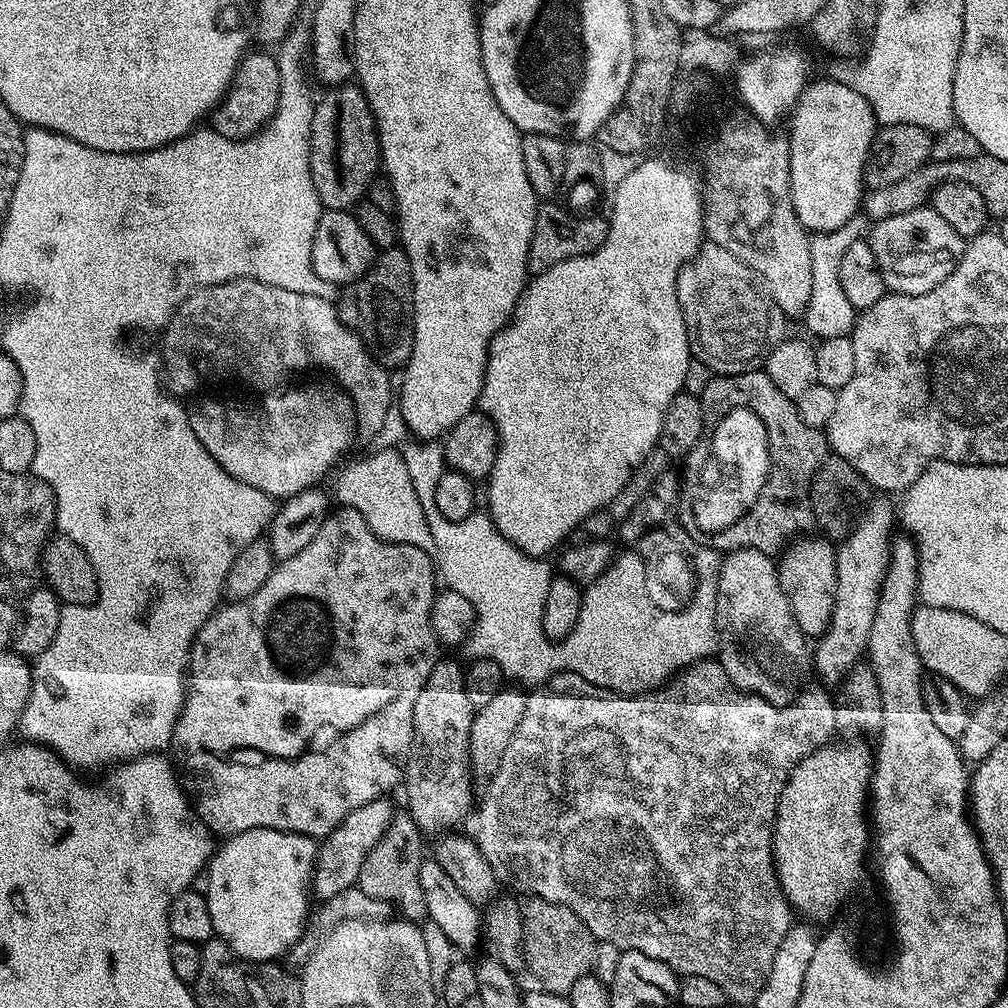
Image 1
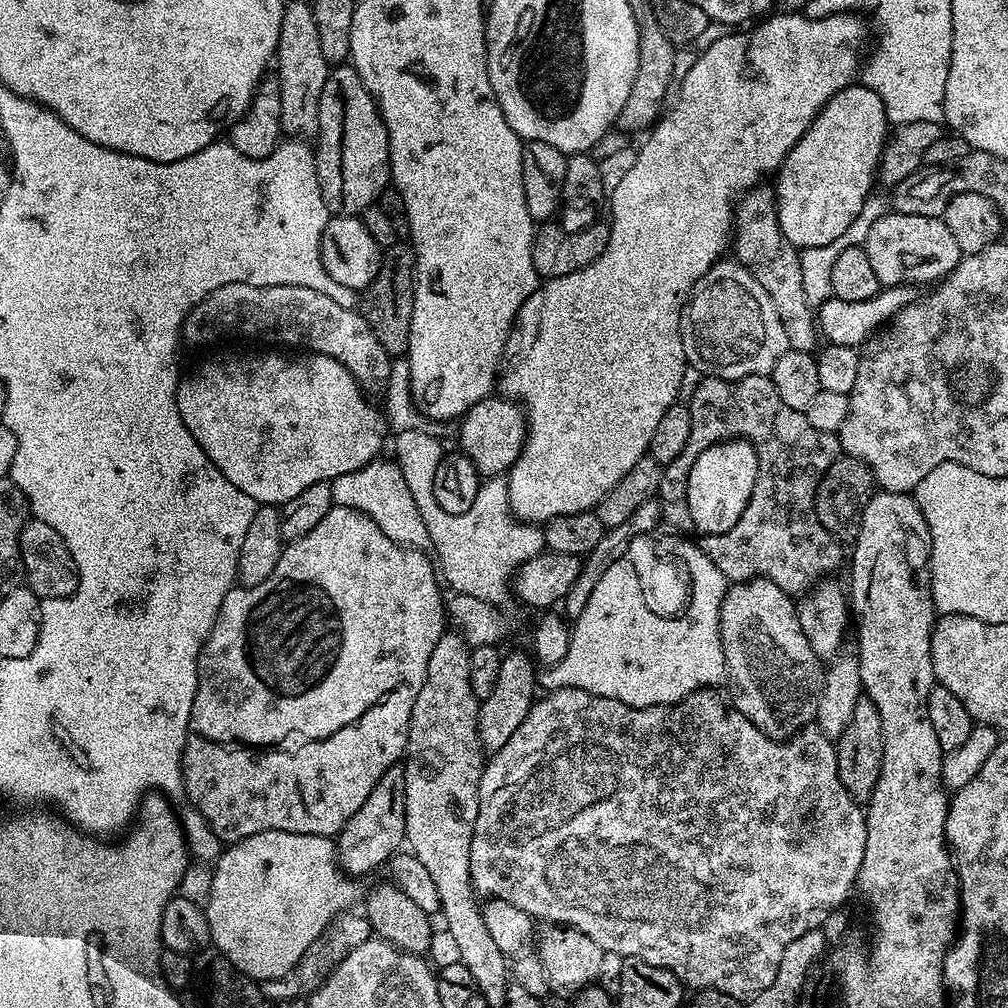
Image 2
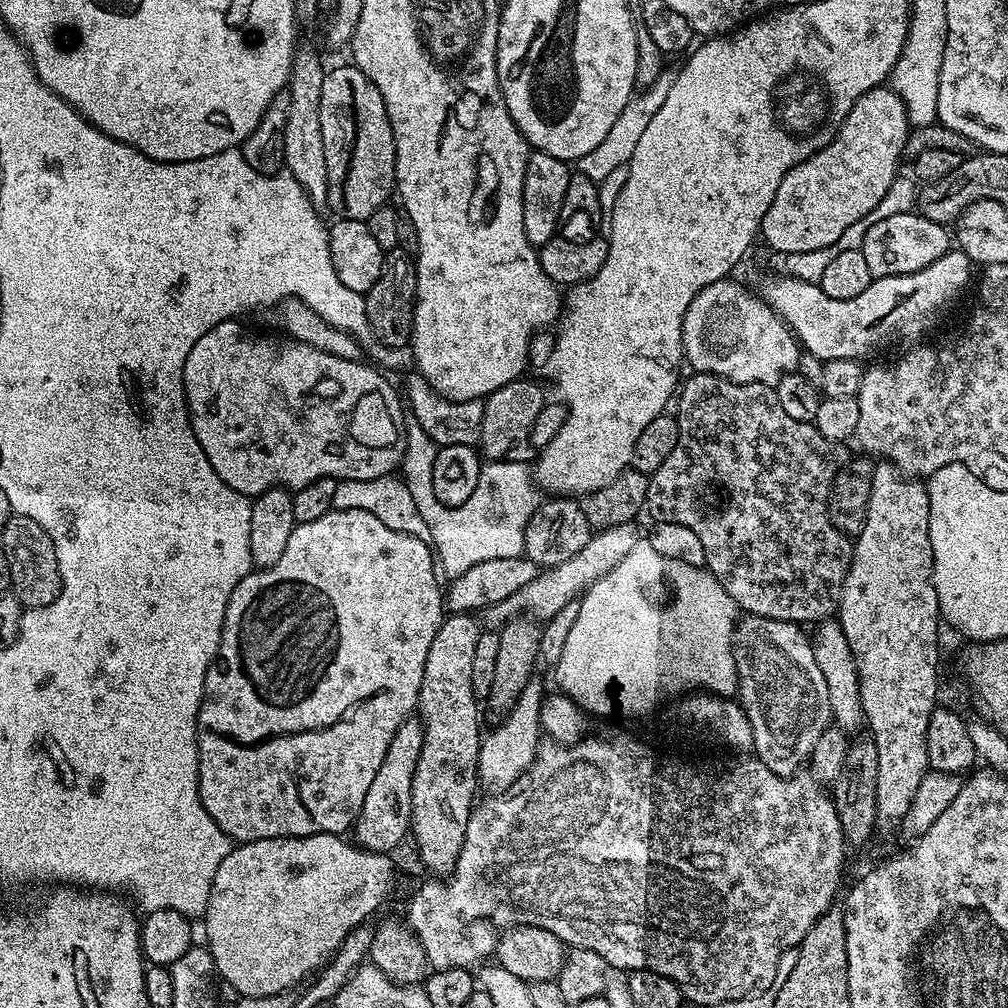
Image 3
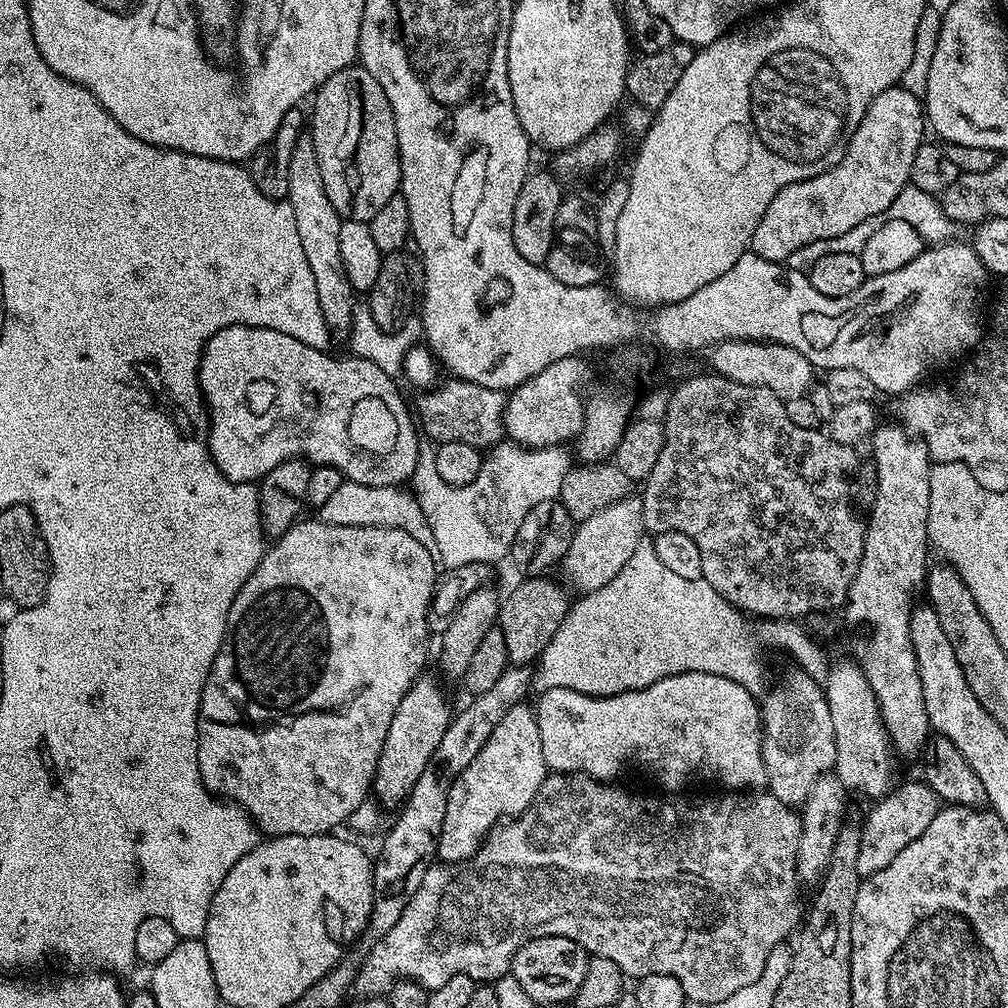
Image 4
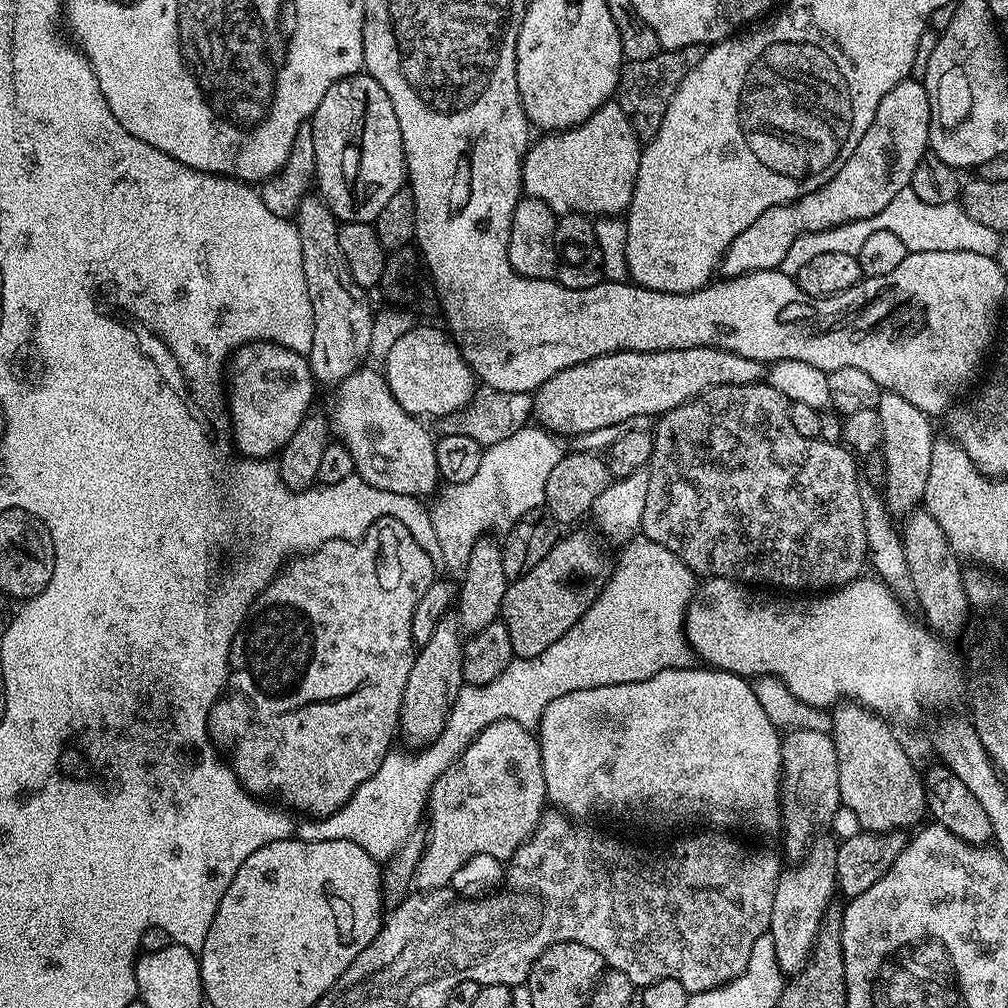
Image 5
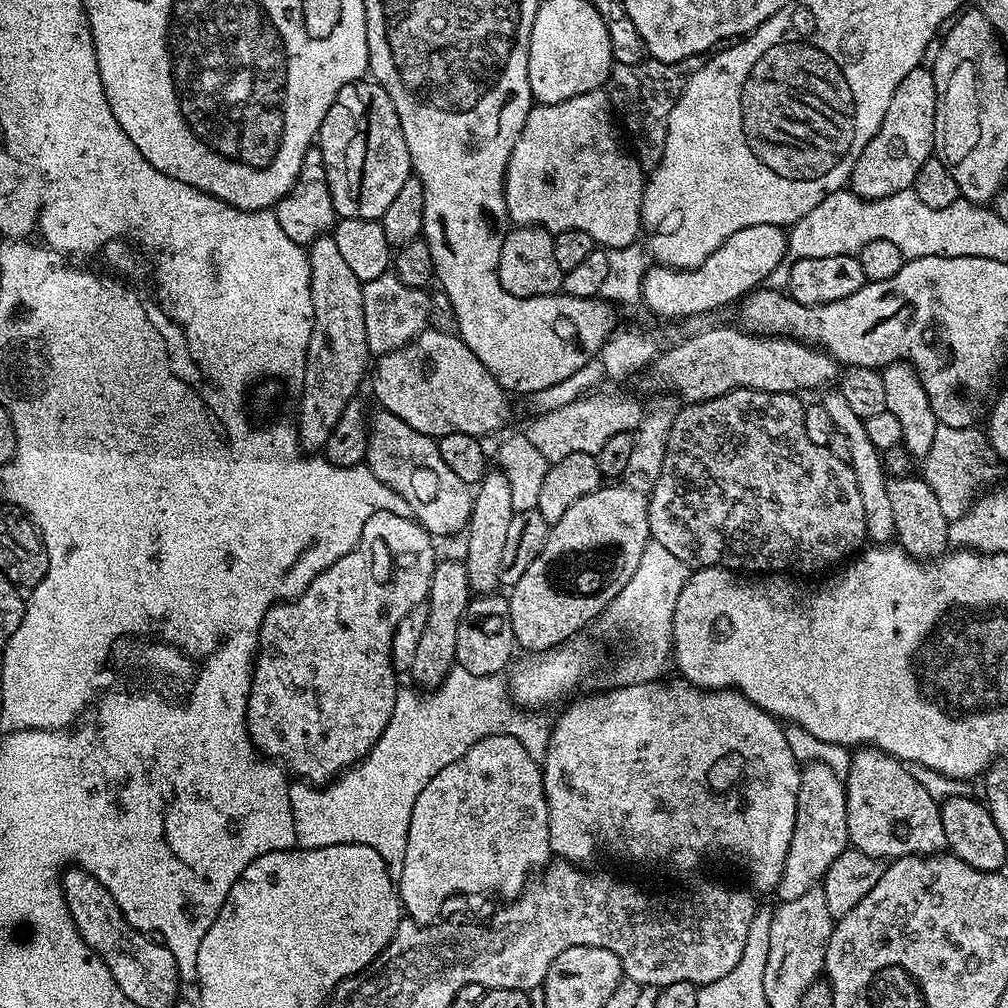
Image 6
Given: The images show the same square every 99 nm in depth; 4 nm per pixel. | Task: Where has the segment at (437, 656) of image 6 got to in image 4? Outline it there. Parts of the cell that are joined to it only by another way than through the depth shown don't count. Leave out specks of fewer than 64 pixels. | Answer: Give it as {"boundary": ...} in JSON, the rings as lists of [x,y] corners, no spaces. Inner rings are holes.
{"boundary":[[[422,674],[417,678],[402,698],[402,702],[398,702],[398,710],[394,710],[390,730],[386,730],[386,742],[382,742],[382,754],[378,758],[372,792],[385,809],[395,809],[407,800],[414,790],[414,782],[422,778],[422,770],[426,770],[434,750],[438,750],[438,742],[442,742],[442,734],[446,734],[454,715],[453,709],[448,709],[443,686],[428,675]]]}

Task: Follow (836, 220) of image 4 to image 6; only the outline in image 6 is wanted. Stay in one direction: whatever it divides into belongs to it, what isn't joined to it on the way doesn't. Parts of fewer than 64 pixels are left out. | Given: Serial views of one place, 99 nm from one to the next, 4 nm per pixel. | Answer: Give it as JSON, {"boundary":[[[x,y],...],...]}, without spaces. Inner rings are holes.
{"boundary":[[[921,66],[910,70],[902,82],[898,82],[898,90],[890,98],[890,106],[882,118],[882,126],[878,126],[878,134],[866,142],[862,154],[852,171],[850,191],[863,200],[881,200],[890,198],[890,194],[907,192],[911,189],[918,170],[922,170],[922,162],[926,162],[934,152],[934,118],[936,117],[936,87],[931,67]],[[763,224],[762,226],[746,226],[746,230],[738,230],[702,262],[697,268],[668,268],[664,264],[649,267],[648,273],[642,282],[640,299],[643,307],[648,307],[656,316],[665,316],[668,320],[683,321],[685,318],[703,317],[715,308],[724,308],[727,304],[735,305],[749,292],[755,291],[767,281],[768,275],[774,266],[785,263],[784,255],[788,249],[788,234],[781,225]]]}

